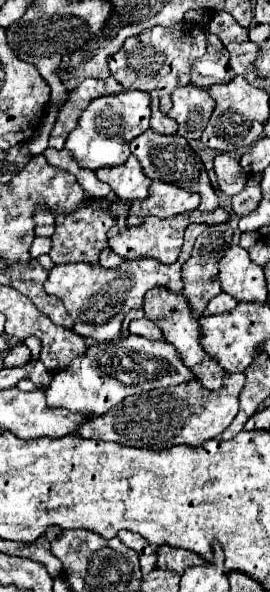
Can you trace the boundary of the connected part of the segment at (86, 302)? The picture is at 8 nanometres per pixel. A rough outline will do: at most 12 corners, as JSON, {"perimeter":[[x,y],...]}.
{"perimeter":[[190,224],[180,258],[56,264],[44,284],[72,330],[114,340],[150,288],[180,292],[180,268],[208,224]]}

